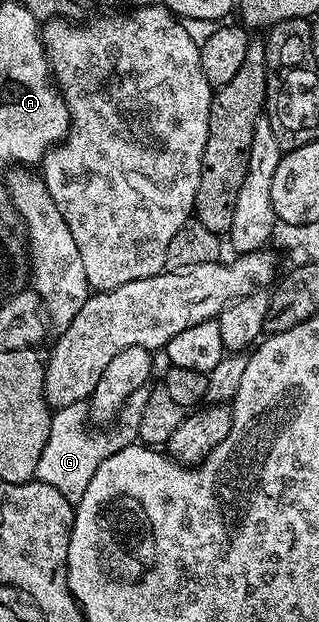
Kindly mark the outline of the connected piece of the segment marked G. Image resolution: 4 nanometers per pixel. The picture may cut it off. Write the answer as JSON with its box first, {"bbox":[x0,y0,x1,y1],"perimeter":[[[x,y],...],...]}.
{"bbox":[36,385,152,500],"perimeter":[[[143,385],[128,397],[124,402],[124,408],[118,414],[114,426],[110,432],[110,440],[87,434],[86,422],[89,422],[89,407],[86,401],[76,402],[67,408],[56,410],[50,417],[47,443],[44,444],[43,452],[39,458],[39,468],[36,479],[56,488],[65,498],[76,500],[81,498],[87,490],[95,469],[109,455],[121,450],[125,446],[132,445],[137,439],[139,423],[142,420],[144,406],[148,403],[148,397],[152,387]]]}

